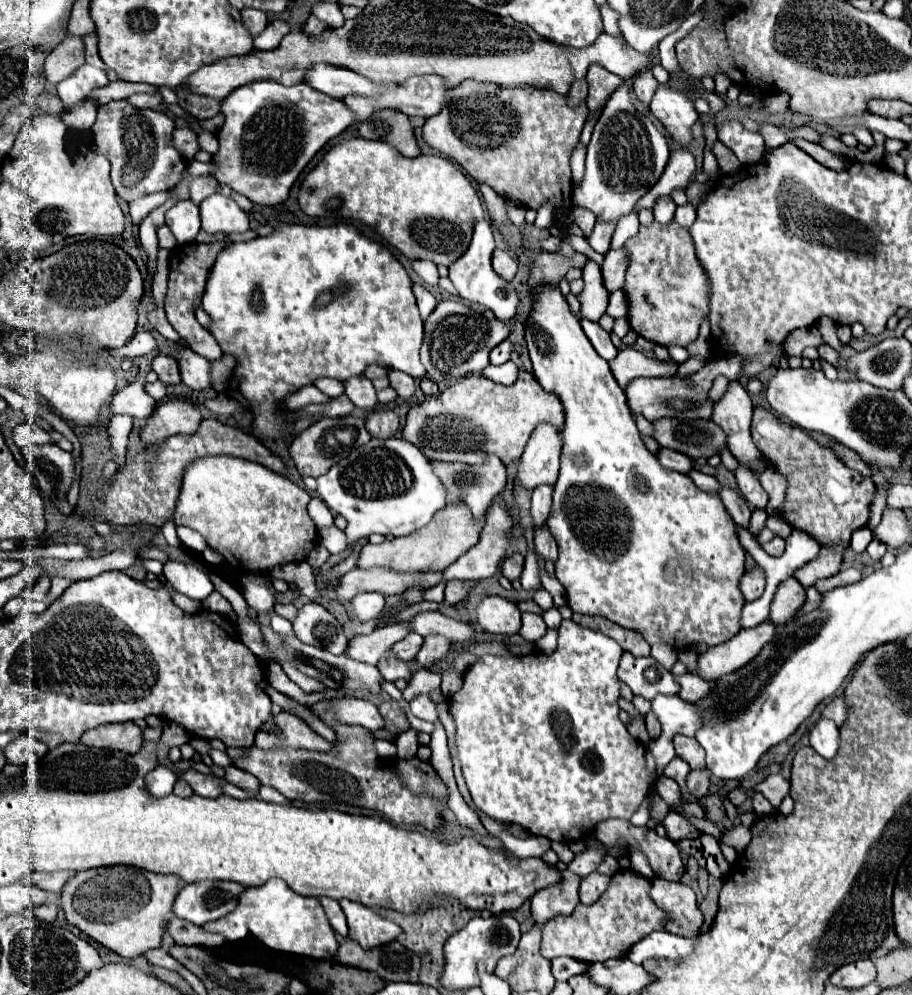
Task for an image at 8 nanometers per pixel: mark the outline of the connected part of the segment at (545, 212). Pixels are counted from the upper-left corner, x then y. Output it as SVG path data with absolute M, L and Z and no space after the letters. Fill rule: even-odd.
M545 203L545 205L537 211L535 225L543 229L543 227L551 227L551 225L553 225L553 221L555 221L555 209L553 209L549 203Z

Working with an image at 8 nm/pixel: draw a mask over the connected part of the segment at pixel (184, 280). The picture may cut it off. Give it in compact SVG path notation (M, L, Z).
M211 241L211 243L187 243L187 245L177 245L171 253L171 269L169 269L169 287L167 287L167 295L165 295L165 315L169 319L169 323L173 325L173 329L179 333L179 337L187 343L189 349L193 349L197 355L205 357L207 361L215 361L221 359L221 349L217 345L217 341L211 337L211 333L201 327L195 319L195 309L201 305L201 297L205 291L205 283L207 283L207 275L217 259L217 255L229 245L231 241Z

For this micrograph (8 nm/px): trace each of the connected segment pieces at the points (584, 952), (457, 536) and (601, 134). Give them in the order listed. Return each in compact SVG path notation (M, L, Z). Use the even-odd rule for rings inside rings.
M617 871L605 893L593 905L579 903L571 915L557 915L541 927L541 955L545 959L565 955L583 963L625 957L637 941L653 931L663 931L663 923L669 921L669 915L651 899L649 889L651 881L635 871Z
M449 505L441 509L429 525L423 529L407 535L407 537L395 537L391 541L385 541L381 545L367 543L361 549L361 555L357 559L359 569L371 569L371 567L387 567L397 573L407 571L443 571L453 561L457 561L471 545L479 541L479 533L483 529L483 519L477 521L471 517L471 511L465 505Z
M623 83L605 103L587 145L585 175L575 183L571 203L591 211L597 221L615 223L619 217L633 211L635 203L655 185L669 159L669 147L665 135L653 125L653 121L639 113L629 99L629 87Z

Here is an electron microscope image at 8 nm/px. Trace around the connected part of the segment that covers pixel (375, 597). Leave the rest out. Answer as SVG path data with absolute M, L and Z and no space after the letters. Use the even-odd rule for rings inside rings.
M361 593L361 595L351 599L351 613L359 621L365 623L365 621L375 619L381 613L383 605L385 605L383 595L379 595L379 593Z

